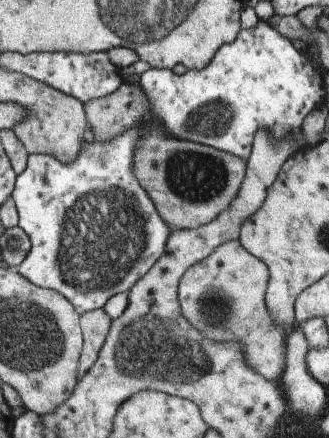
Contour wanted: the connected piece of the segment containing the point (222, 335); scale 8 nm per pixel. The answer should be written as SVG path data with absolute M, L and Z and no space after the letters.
M239 239L232 240L183 273L178 301L187 322L204 337L216 343L239 343L245 348L245 364L267 380L278 382L284 371L287 333L273 322L264 299L269 277L265 261L247 252Z

